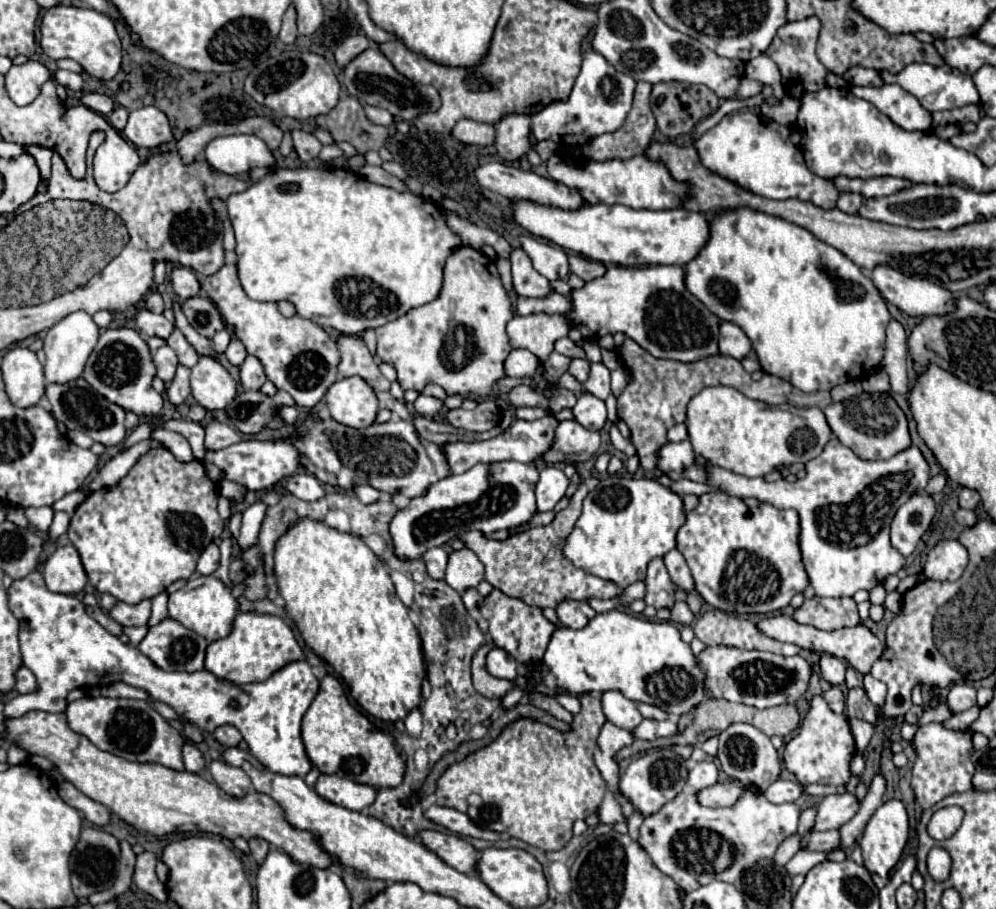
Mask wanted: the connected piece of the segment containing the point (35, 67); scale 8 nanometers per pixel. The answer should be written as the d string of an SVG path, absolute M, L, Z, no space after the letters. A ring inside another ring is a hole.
M27 61L23 65L13 65L5 75L5 87L13 103L29 105L39 93L41 85L51 79L51 73L39 61Z

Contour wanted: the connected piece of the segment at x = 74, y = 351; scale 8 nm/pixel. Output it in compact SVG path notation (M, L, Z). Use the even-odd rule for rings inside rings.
M85 311L71 313L63 321L53 325L43 339L43 343L45 343L43 349L45 349L45 355L47 355L45 379L49 383L69 383L69 381L75 381L77 377L81 377L85 361L87 361L89 353L93 351L97 339L99 339L99 327L95 325L93 317L87 315Z

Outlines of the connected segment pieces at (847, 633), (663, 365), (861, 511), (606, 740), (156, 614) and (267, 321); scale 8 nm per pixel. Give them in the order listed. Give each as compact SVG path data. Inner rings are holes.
M775 615L775 617L761 619L757 623L757 627L759 627L759 631L763 631L763 635L767 635L771 639L795 643L795 645L799 645L803 649L811 649L815 653L829 653L829 655L835 655L839 659L847 659L861 675L871 673L871 667L873 667L875 659L879 659L879 655L883 653L883 645L863 623L859 623L857 627L845 627L845 629L839 629L839 631L825 633L825 631L819 631L811 625L801 625L789 615Z
M627 339L625 345L619 351L619 359L629 367L633 375L633 383L625 387L625 391L619 395L619 419L623 419L629 429L631 429L631 441L637 447L641 467L647 471L655 471L655 451L667 443L667 431L669 427L677 425L679 421L685 421L685 409L687 403L705 387L713 385L725 385L725 387L735 387L749 399L765 401L765 403L791 403L795 407L819 407L825 409L827 405L833 403L829 391L813 391L813 393L803 393L797 387L791 387L791 383L773 377L773 375L763 375L761 381L753 381L749 373L743 369L743 365L733 359L733 357L711 357L703 359L697 363L677 363L677 361L663 361L651 357L647 351L643 351L635 341Z
M831 439L823 453L809 461L805 465L807 475L803 479L797 479L795 483L789 483L785 479L779 479L775 483L767 483L761 477L751 479L737 473L731 473L721 467L707 467L709 485L721 487L725 493L735 495L739 499L755 497L763 503L771 503L779 509L795 509L799 513L799 519L803 523L799 531L799 547L805 571L809 575L809 581L815 589L817 597L851 597L855 591L865 589L871 591L875 585L879 585L885 577L897 573L905 565L905 557L891 547L889 541L889 525L895 517L895 511L915 493L923 491L929 481L929 465L923 459L921 451L917 447L909 447L891 459L885 461L863 461L859 459L849 447L841 445L839 439Z
M607 721L603 727L601 727L601 733L597 737L597 749L595 749L595 765L597 769L601 771L603 779L607 781L607 785L613 789L613 793L617 795L617 799L621 801L623 805L623 813L625 817L629 817L629 813L633 811L631 803L619 793L617 789L617 781L619 781L619 767L613 759L613 755L625 747L625 745L631 745L633 743L633 735L625 729L619 729L615 727L611 721Z
M163 591L153 599L153 613L147 625L155 627L155 623L161 623L165 617L167 617L167 593Z
M223 265L217 273L201 277L201 287L209 299L219 307L225 323L233 327L235 337L245 345L249 355L255 355L267 373L267 379L287 391L299 407L315 407L331 383L337 381L339 349L335 339L317 323L299 315L283 317L275 303L253 301L239 283L235 265Z

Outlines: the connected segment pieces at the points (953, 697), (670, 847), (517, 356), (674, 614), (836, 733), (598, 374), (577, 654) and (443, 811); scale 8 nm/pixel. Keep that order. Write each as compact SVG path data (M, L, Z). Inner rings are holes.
M965 681L955 683L945 701L953 709L953 713L961 713L965 709L971 709L977 703L977 689Z
M747 789L745 795L733 805L733 807L703 807L697 799L695 793L683 791L679 793L673 801L669 801L659 813L649 815L643 819L643 825L639 829L639 845L649 853L657 869L665 875L669 875L679 887L683 887L687 893L695 891L701 885L711 883L713 879L733 883L749 865L757 863L759 859L769 859L775 855L775 847L787 839L787 835L793 835L797 831L801 807L795 803L785 803L785 805L773 805L765 799L763 793ZM721 843L727 843L731 849L731 865L723 871L713 869L713 857L719 853Z
M513 349L505 361L505 373L509 377L531 377L537 369L537 357L527 349Z
M675 601L675 605L671 607L671 621L679 625L691 625L695 621L695 615L691 613L685 601Z
M813 697L811 709L801 723L799 735L785 745L785 753L783 753L785 769L791 771L803 787L811 783L845 785L851 779L849 763L853 755L855 755L855 741L847 717L833 713L823 697Z
M589 363L591 371L589 371L589 379L583 383L585 391L593 393L599 399L607 399L607 395L611 393L611 385L609 385L609 369L603 363Z
M619 609L595 615L587 627L575 631L569 627L561 627L551 635L549 647L543 657L545 665L557 677L557 685L573 695L583 693L605 693L605 691L621 691L631 701L651 703L659 709L667 711L671 717L681 717L687 711L699 707L709 695L705 691L705 675L699 667L697 657L691 651L691 645L681 639L679 629L667 621L649 621Z
M431 805L429 809L423 811L427 819L431 819L433 823L449 829L451 833L459 835L459 837L483 837L483 839L489 839L489 841L497 841L499 839L499 833L493 833L493 831L483 831L479 827L475 827L471 823L471 819L457 811L457 809L449 809L449 807L439 807L439 805Z

